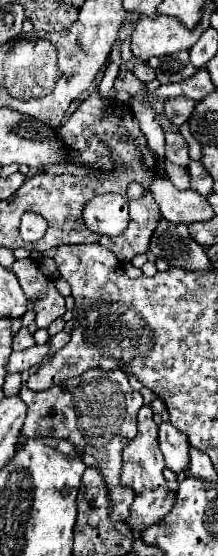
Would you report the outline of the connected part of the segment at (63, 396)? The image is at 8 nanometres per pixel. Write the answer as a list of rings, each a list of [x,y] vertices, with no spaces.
[[[90,369],[74,379],[66,379],[62,381],[62,385],[54,385],[54,389],[46,389],[40,393],[34,393],[28,385],[26,379],[32,371],[24,371],[22,373],[22,387],[20,389],[20,397],[24,399],[24,403],[28,405],[28,415],[22,427],[22,441],[28,437],[48,437],[48,435],[56,435],[56,437],[66,437],[68,441],[72,441],[76,445],[76,449],[82,453],[84,463],[88,467],[98,467],[106,479],[108,491],[110,491],[110,499],[112,499],[112,519],[114,521],[126,521],[132,499],[134,499],[134,491],[130,487],[120,485],[120,469],[122,469],[122,449],[124,445],[136,435],[136,415],[138,409],[142,407],[142,395],[136,393],[130,383],[128,383],[128,375],[124,371],[104,371],[104,369]]]

